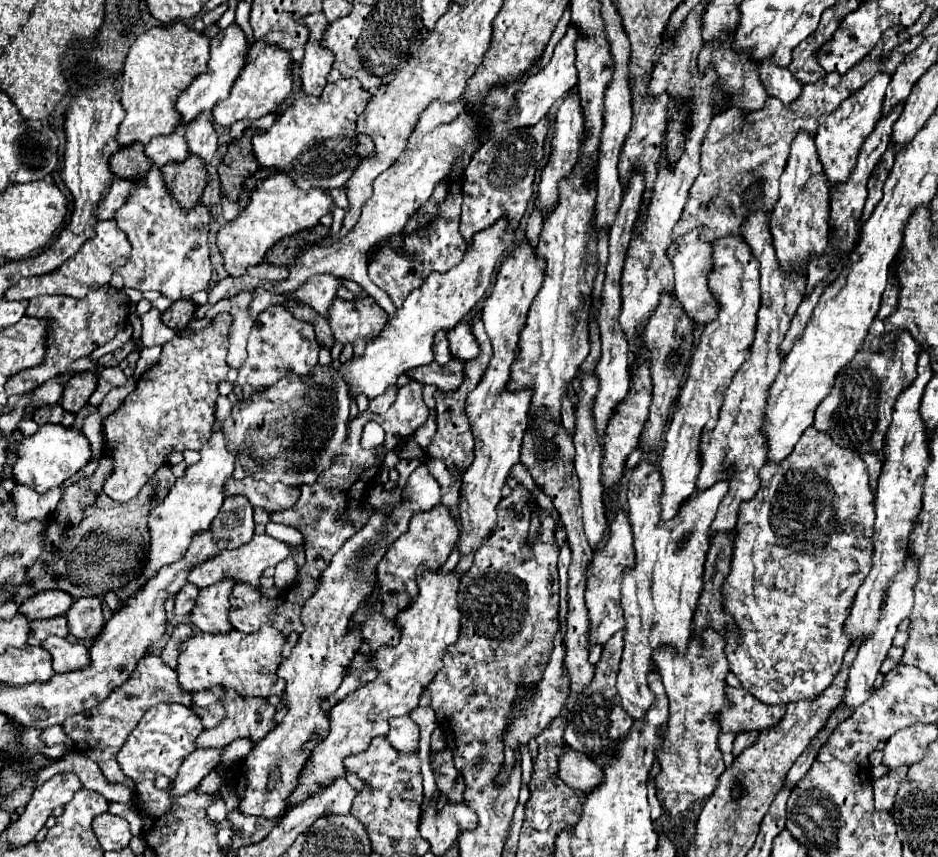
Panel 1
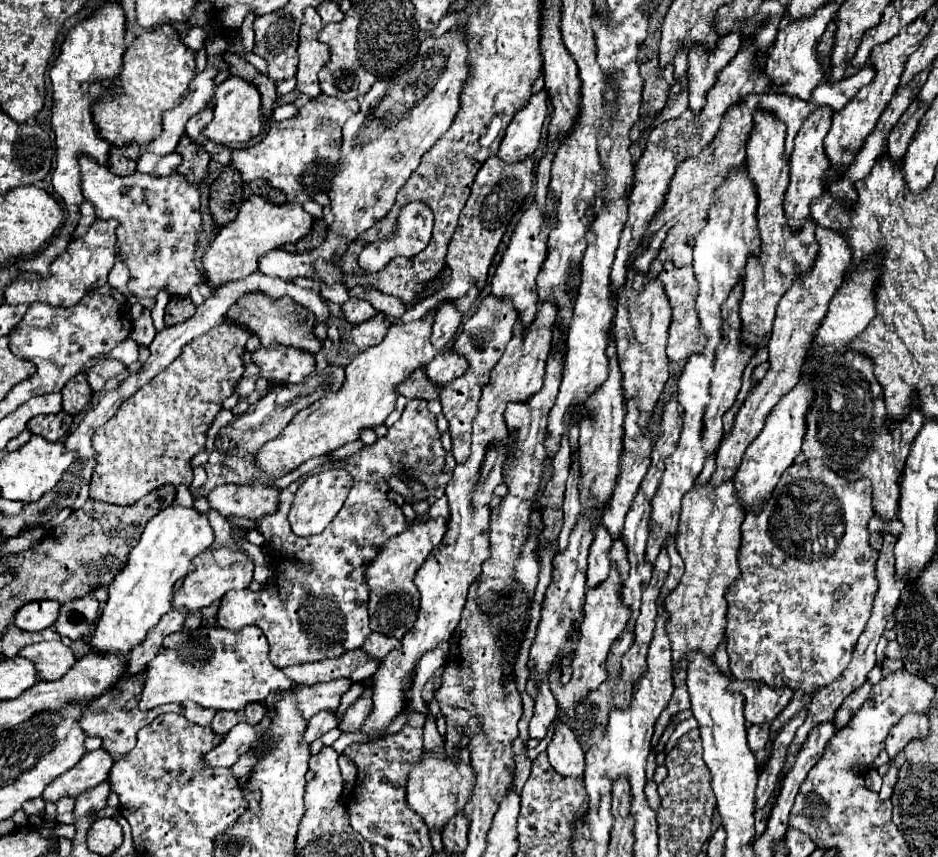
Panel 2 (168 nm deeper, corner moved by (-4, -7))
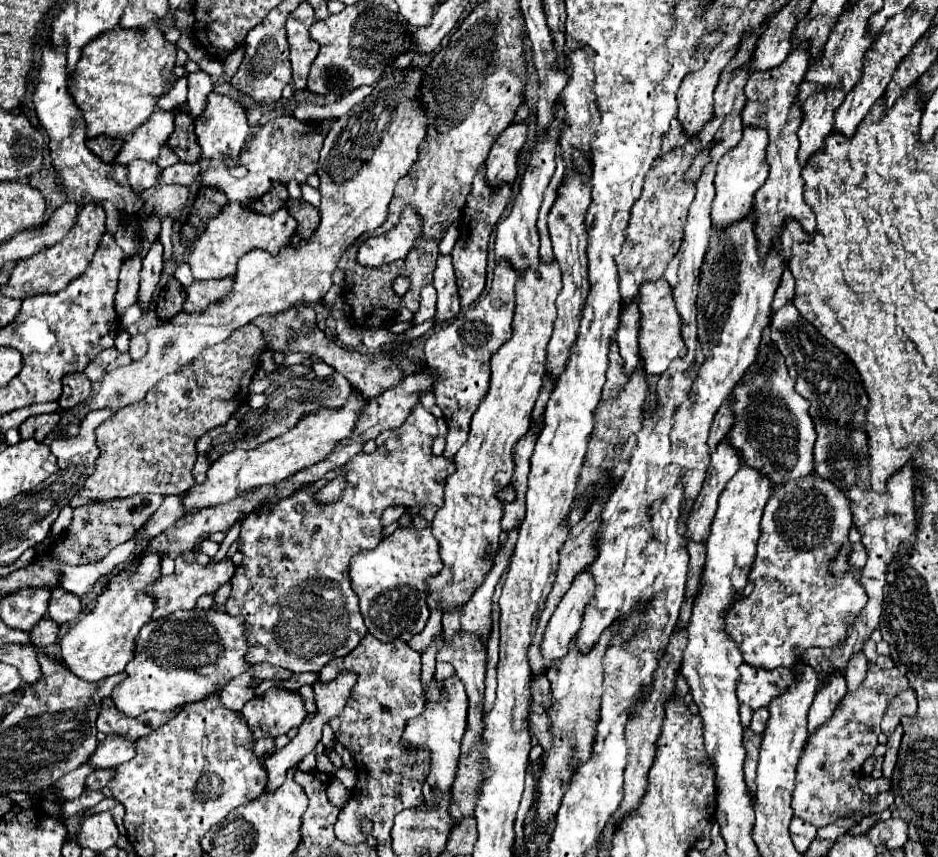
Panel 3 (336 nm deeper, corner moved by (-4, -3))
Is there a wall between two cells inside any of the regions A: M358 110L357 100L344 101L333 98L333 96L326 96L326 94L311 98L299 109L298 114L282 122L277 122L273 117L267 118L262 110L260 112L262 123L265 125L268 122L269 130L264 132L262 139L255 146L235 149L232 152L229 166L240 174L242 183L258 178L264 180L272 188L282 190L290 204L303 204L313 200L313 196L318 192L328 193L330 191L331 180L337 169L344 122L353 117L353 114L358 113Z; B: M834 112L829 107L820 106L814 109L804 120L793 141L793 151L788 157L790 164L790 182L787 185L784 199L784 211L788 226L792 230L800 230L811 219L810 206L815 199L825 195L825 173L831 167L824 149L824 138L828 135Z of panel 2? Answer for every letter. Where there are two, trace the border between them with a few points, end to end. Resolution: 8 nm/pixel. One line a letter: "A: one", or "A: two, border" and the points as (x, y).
A: one
B: one

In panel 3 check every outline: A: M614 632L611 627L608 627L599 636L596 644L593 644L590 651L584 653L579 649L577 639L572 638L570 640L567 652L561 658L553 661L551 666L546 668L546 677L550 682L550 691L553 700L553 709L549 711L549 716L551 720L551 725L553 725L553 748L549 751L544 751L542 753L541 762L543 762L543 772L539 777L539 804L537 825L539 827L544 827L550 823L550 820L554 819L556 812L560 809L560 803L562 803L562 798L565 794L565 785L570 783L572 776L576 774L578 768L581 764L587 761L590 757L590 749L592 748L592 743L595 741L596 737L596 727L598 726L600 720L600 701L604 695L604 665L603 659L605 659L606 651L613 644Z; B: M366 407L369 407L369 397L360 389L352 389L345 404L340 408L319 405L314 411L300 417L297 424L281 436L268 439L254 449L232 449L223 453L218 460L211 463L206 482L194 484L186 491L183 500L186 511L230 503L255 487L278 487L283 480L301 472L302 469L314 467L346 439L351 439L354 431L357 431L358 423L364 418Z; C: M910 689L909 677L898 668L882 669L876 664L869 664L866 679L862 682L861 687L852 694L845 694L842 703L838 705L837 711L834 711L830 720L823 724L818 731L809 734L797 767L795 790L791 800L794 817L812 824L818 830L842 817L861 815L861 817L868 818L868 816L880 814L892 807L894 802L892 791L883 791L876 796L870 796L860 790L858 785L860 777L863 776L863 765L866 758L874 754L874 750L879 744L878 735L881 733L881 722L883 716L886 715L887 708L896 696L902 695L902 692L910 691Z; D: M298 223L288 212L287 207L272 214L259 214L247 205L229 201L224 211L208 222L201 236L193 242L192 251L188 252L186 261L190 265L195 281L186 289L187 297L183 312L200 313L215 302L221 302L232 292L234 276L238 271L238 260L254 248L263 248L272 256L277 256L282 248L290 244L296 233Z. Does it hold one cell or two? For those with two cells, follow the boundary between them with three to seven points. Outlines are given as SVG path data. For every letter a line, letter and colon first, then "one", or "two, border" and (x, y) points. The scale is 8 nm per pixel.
A: one
B: one
C: one
D: two, border (232, 277), (198, 279), (195, 281)

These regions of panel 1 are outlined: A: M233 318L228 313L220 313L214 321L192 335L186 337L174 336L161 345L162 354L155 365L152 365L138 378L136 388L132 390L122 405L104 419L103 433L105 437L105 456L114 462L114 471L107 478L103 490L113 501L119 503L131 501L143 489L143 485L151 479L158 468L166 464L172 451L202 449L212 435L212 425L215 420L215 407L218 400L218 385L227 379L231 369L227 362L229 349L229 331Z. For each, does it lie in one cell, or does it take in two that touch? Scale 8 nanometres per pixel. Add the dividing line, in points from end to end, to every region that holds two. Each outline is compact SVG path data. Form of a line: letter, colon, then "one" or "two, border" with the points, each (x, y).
A: one

